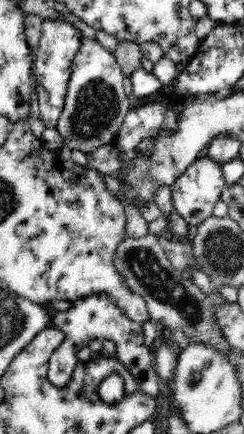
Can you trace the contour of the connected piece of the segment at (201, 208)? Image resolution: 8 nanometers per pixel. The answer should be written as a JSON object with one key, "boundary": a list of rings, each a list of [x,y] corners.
{"boundary":[[[203,154],[171,185],[173,209],[176,209],[178,215],[192,229],[212,216],[212,209],[221,199],[223,189],[227,185],[228,183],[223,176],[222,165],[216,164]]]}

